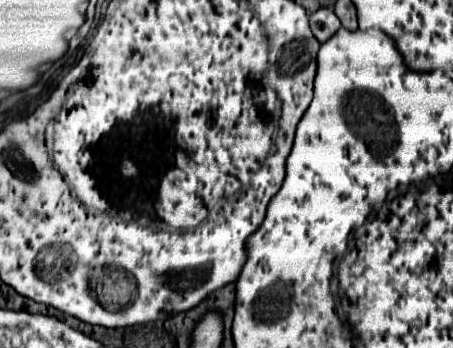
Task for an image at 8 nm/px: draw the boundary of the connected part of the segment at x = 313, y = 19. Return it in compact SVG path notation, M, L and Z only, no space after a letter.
M320 8L310 14L310 28L318 42L326 42L340 28L340 22L332 10Z

